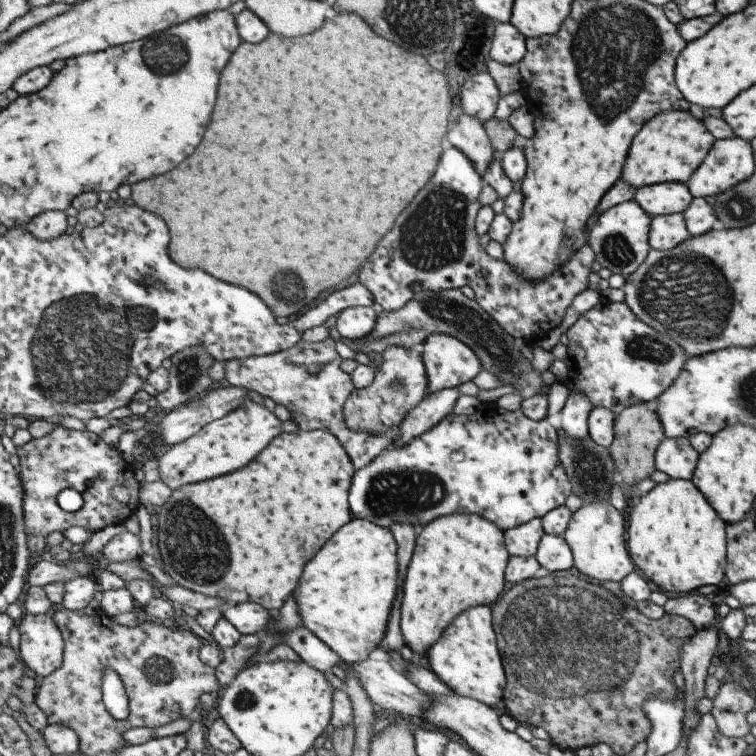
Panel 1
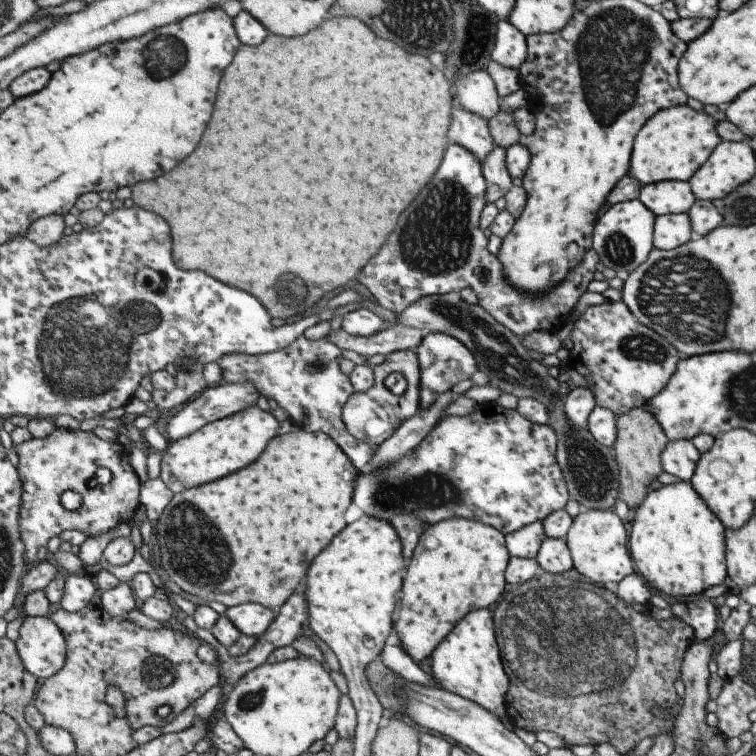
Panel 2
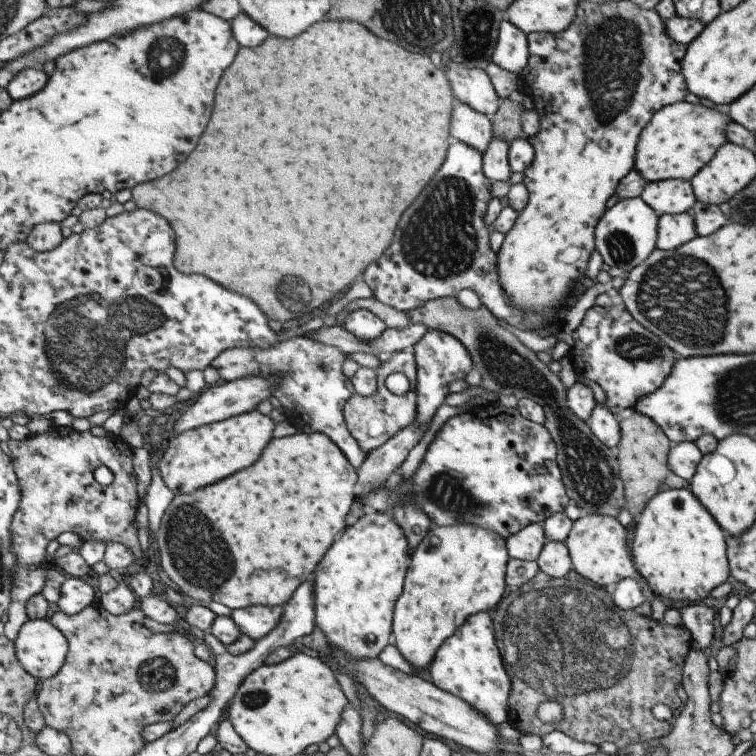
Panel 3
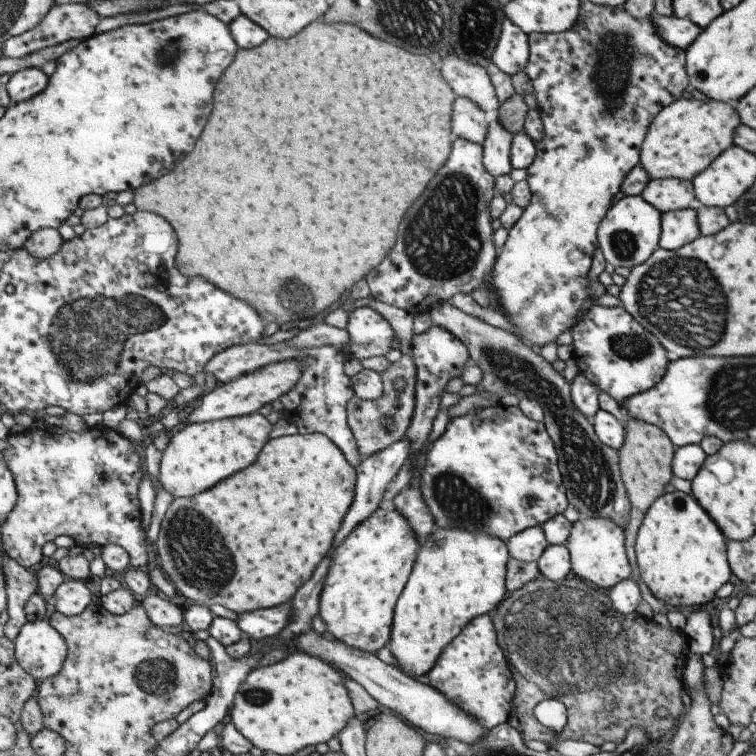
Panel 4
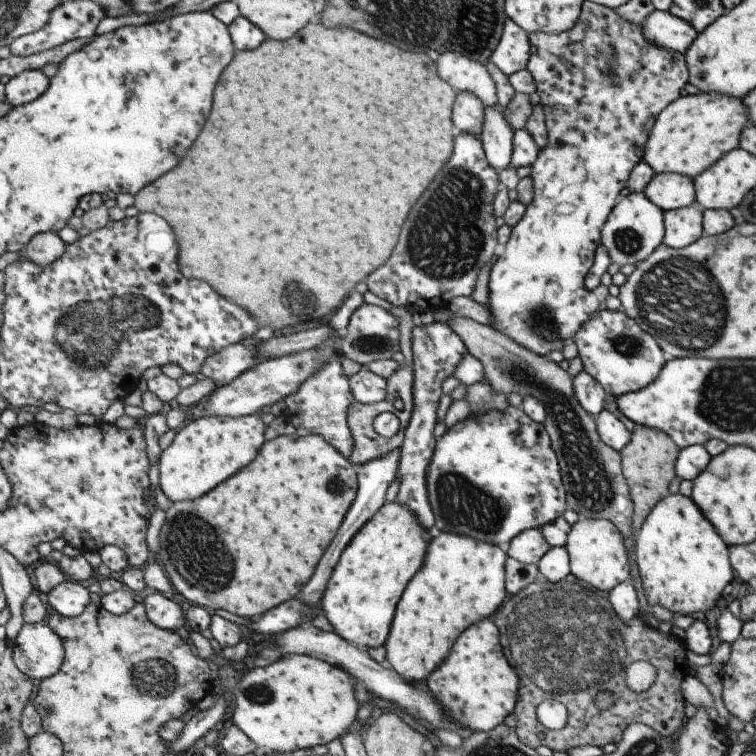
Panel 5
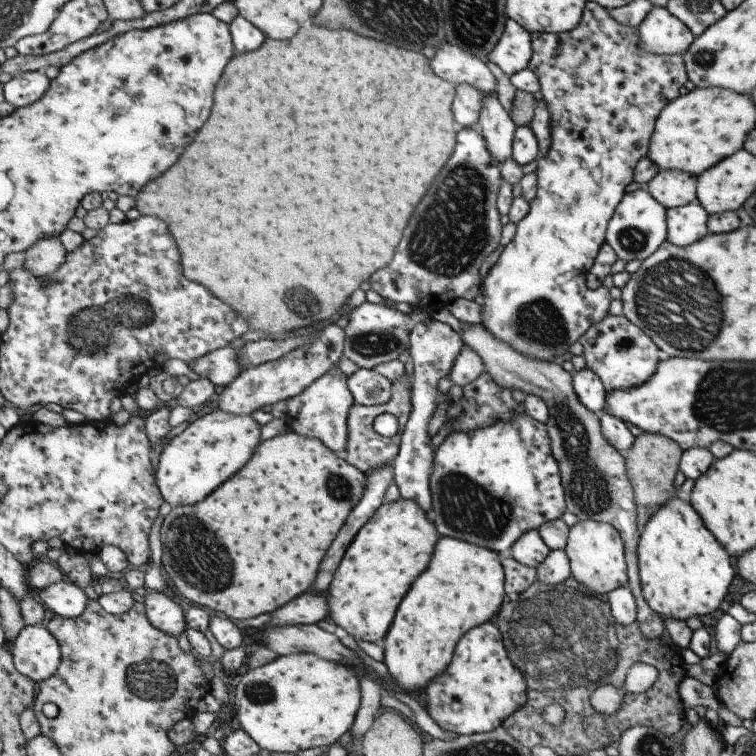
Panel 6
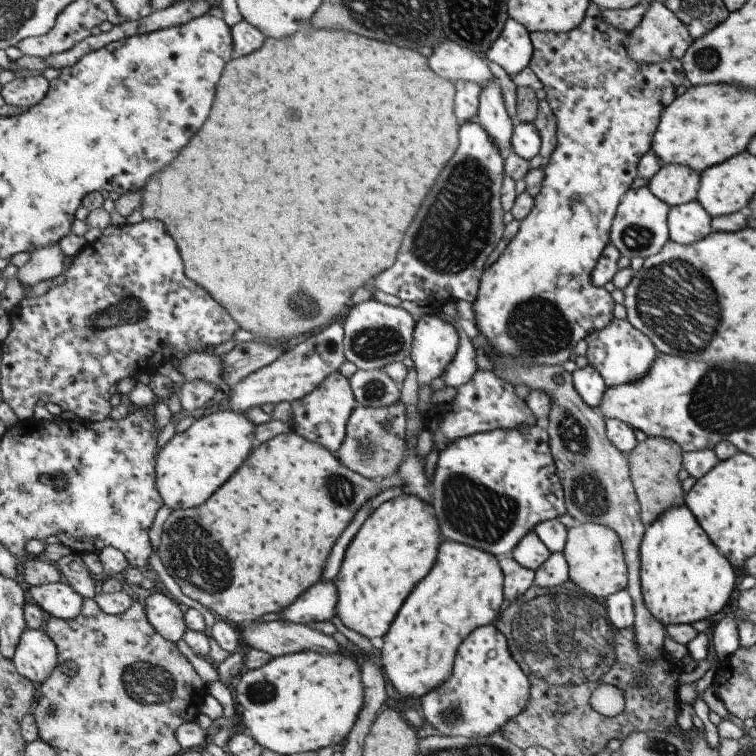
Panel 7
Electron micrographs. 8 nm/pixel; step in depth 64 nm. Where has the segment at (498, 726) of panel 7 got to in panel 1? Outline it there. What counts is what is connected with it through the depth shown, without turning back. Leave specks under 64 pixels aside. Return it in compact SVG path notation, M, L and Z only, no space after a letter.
M492 607L469 608L447 628L443 638L427 654L430 668L455 694L480 700L492 707L503 701L508 683L494 622Z

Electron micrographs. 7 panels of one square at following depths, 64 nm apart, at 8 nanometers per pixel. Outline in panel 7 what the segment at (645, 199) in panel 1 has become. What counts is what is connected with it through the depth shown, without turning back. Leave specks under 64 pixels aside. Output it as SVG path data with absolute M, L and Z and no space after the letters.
M667 164L647 182L646 188L658 200L680 206L696 200L699 174L679 164Z

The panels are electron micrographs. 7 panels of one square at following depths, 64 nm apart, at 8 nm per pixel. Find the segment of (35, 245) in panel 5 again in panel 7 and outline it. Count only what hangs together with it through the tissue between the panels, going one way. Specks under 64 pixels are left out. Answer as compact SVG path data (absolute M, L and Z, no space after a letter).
M58 243L45 247L38 247L29 252L30 260L18 270L17 279L25 288L34 287L43 280L57 278L64 272L65 252Z

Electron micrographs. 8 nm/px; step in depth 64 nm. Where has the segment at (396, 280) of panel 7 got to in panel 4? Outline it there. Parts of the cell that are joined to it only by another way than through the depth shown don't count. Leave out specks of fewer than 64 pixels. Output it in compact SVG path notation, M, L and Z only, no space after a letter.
M455 138L445 167L435 176L431 188L415 202L415 208L407 212L395 247L382 264L367 274L371 296L416 318L458 292L487 288L490 307L505 316L493 285L494 267L500 253L493 244L490 214L490 205L496 196L496 179L486 170L483 146Z

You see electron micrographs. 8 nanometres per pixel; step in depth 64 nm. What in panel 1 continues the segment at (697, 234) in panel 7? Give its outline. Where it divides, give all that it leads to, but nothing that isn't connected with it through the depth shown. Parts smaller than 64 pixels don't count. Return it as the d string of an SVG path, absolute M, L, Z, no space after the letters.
M682 213L654 216L650 224L650 248L664 251L677 247L685 240L687 233Z

